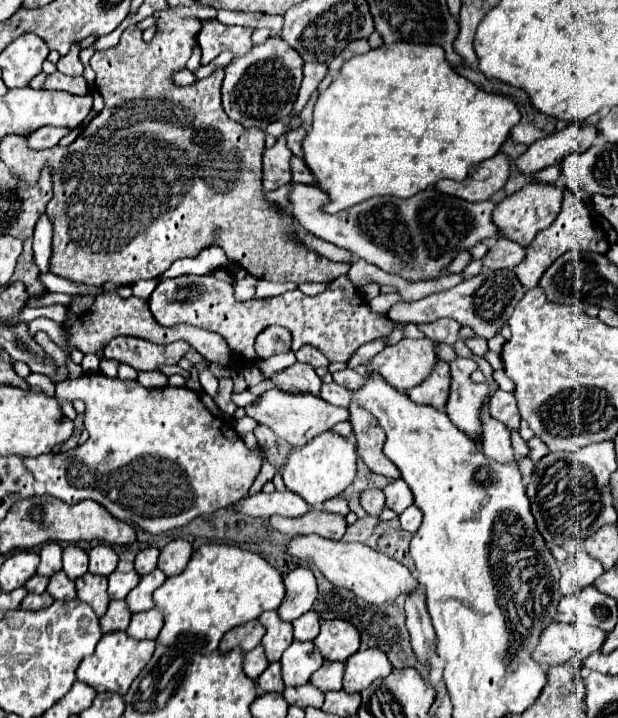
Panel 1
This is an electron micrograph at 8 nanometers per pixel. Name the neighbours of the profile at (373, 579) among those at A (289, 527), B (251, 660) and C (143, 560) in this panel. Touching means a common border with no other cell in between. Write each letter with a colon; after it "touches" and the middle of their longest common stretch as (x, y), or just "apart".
A: touches (318, 535)
B: apart
C: apart

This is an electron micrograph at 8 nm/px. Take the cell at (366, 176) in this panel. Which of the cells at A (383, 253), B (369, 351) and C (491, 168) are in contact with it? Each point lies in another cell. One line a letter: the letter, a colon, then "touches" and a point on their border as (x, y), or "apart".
A: touches (358, 202)
B: apart
C: touches (468, 174)

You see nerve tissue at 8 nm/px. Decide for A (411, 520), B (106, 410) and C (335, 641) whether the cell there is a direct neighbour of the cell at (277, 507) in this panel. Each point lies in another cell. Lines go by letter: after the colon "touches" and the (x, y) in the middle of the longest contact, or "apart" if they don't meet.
A: apart
B: touches (238, 500)
C: apart

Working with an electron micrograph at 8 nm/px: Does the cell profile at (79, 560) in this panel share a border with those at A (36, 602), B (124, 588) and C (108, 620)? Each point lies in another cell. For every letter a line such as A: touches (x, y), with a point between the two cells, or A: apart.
A: apart
B: apart
C: apart

